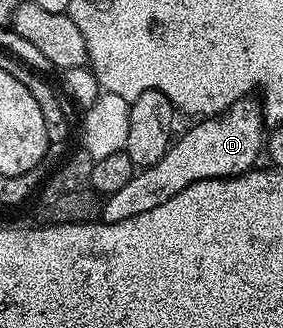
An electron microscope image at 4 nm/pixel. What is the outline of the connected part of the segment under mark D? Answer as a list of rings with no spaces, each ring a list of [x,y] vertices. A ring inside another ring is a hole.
[[[258,100],[238,101],[219,116],[199,119],[192,125],[195,125],[192,129],[185,130],[183,134],[180,132],[172,140],[157,163],[140,168],[135,177],[121,187],[121,191],[106,194],[101,205],[103,221],[117,223],[121,219],[133,219],[133,215],[161,207],[165,199],[173,199],[177,191],[185,191],[185,187],[193,183],[236,177],[251,172],[260,164],[259,153],[261,157],[265,149],[265,122],[263,106]]]

